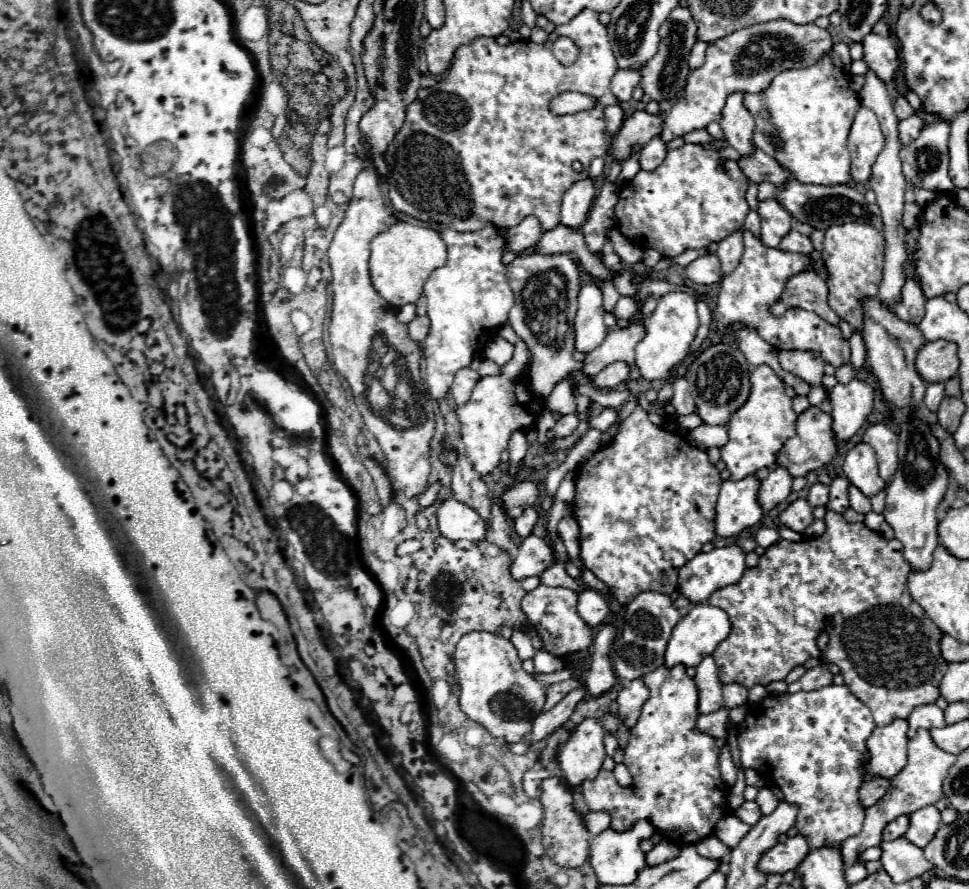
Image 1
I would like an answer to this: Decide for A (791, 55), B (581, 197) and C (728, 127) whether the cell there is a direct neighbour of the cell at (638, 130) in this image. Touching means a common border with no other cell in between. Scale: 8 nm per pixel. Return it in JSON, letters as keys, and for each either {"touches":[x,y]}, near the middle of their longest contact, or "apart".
{"A":{"touches":[661,125]},"B":"apart","C":"apart"}

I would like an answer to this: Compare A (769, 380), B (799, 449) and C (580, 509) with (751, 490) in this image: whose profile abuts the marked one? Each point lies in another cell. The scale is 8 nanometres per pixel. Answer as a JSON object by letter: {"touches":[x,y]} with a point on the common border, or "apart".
{"A":{"touches":[738,480]},"B":"apart","C":{"touches":[715,509]}}

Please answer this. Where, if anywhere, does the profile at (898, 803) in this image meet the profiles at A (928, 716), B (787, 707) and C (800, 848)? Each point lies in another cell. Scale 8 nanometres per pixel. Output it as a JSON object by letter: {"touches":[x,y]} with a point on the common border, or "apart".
{"A":{"touches":[917,731]},"B":{"touches":[858,832]},"C":"apart"}

